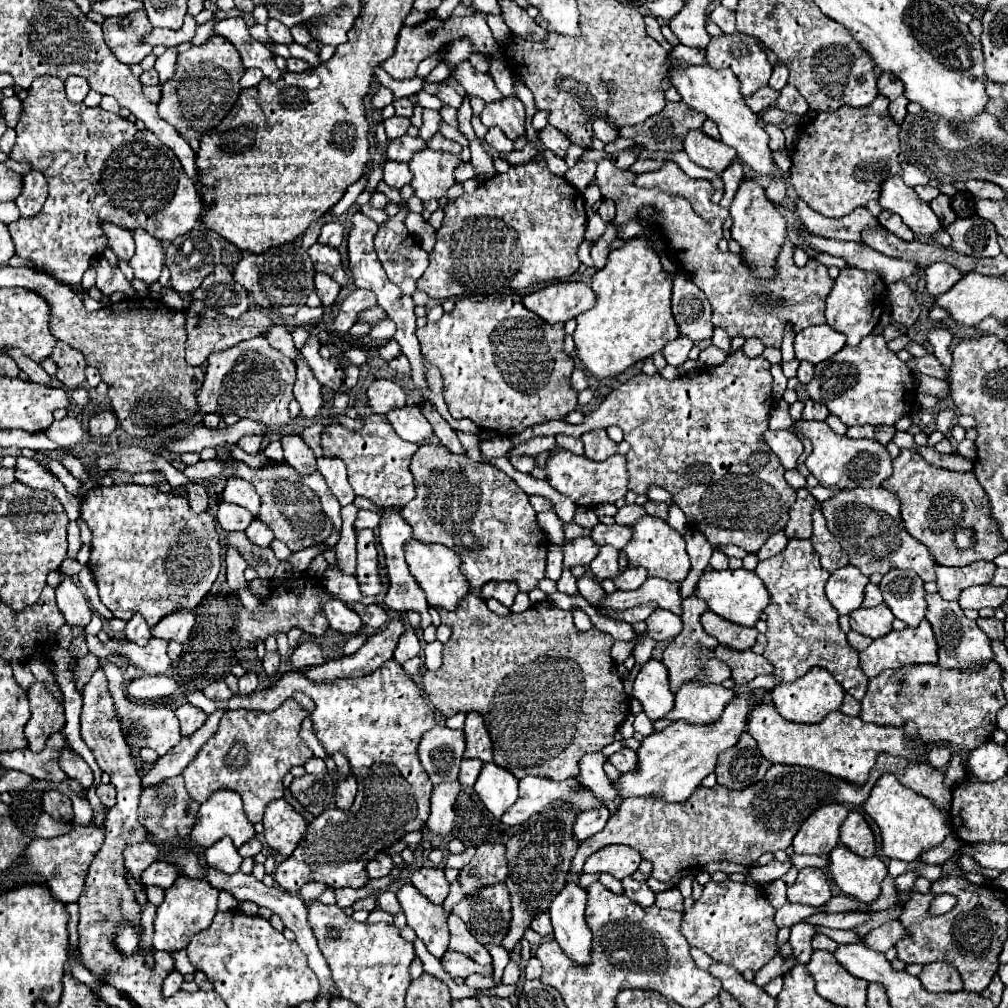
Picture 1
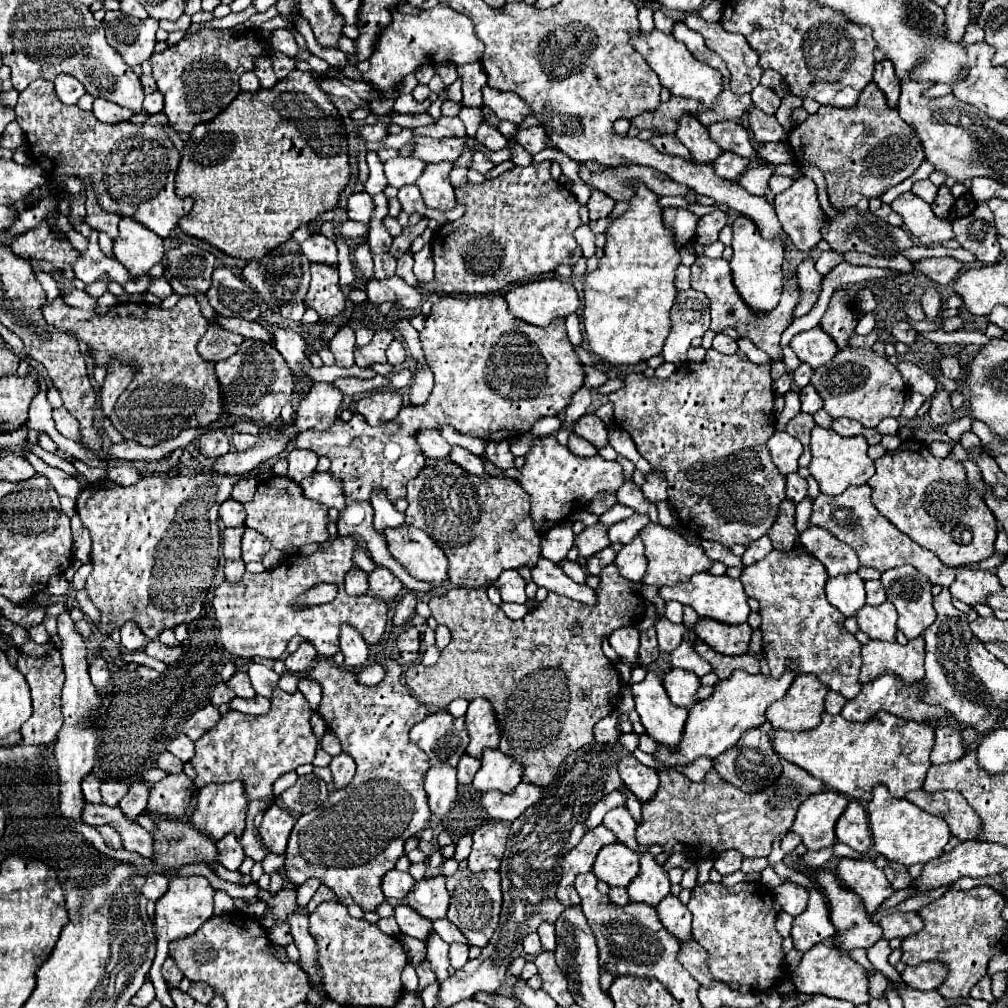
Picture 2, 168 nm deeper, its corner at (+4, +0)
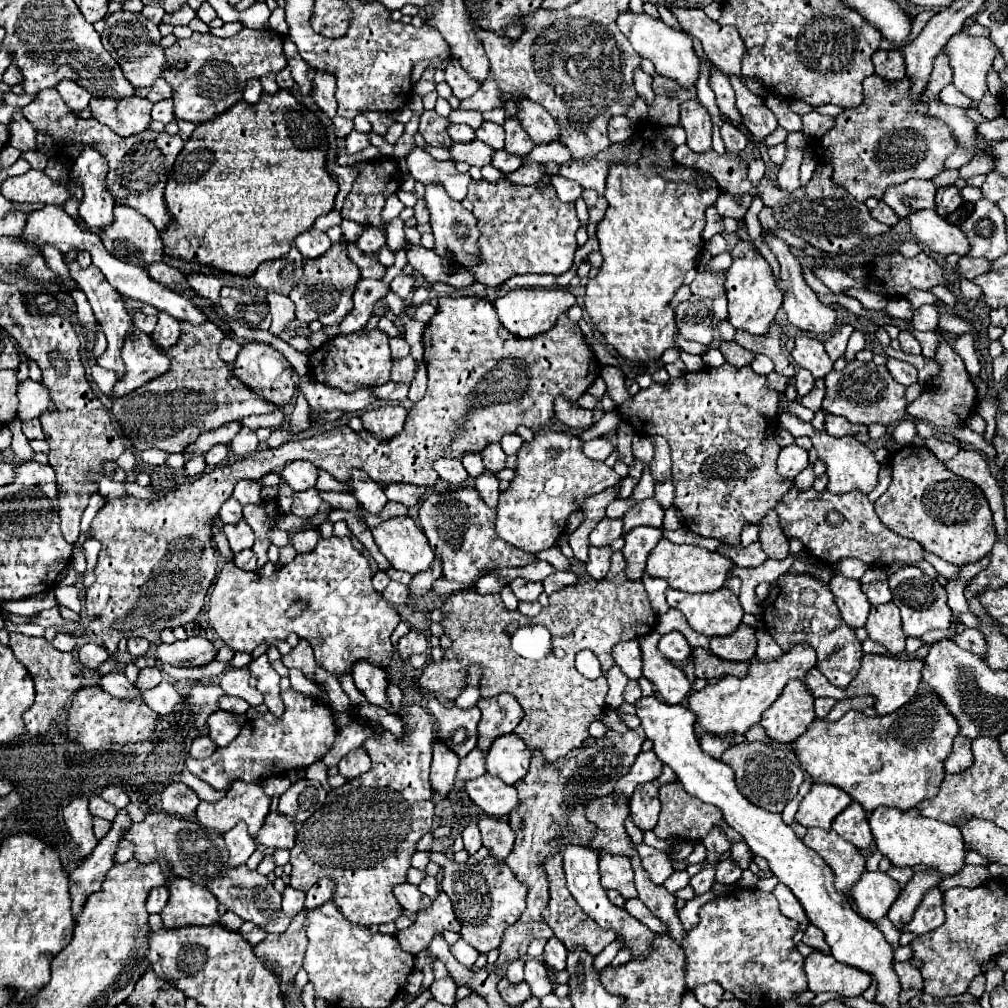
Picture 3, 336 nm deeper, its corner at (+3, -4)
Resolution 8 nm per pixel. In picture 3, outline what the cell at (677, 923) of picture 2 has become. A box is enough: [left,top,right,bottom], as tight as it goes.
[678,894,714,930]

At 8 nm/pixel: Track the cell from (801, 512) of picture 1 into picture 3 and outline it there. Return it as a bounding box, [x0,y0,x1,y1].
[760,510,788,560]

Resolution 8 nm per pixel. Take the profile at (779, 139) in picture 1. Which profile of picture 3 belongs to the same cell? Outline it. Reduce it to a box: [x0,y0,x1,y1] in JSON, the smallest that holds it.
[730,78,778,142]

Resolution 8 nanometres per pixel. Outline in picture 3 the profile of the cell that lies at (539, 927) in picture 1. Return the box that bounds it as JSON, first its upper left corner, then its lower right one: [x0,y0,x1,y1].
[542,936,566,970]

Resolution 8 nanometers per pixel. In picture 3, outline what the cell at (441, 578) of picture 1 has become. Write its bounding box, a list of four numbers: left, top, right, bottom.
[372,516,434,574]

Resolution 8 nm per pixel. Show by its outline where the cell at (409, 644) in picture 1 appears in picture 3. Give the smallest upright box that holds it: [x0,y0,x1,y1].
[396,630,428,662]

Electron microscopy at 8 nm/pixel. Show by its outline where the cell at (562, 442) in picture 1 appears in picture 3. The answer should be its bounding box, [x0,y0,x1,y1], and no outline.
[582,438,614,460]

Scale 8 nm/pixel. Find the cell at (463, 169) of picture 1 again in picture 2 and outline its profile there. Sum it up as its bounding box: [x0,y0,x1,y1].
[471,152,495,174]

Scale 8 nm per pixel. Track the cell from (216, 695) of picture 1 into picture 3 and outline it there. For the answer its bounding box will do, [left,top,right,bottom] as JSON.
[218,696,250,714]

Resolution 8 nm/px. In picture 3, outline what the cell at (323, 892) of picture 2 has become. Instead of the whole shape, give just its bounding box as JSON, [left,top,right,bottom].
[254,910,306,996]

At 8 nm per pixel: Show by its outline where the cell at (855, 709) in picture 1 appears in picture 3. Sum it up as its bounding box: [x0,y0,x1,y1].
[814,698,838,718]

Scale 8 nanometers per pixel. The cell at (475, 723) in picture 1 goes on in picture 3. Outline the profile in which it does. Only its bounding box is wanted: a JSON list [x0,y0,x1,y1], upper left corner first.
[478,694,524,754]

